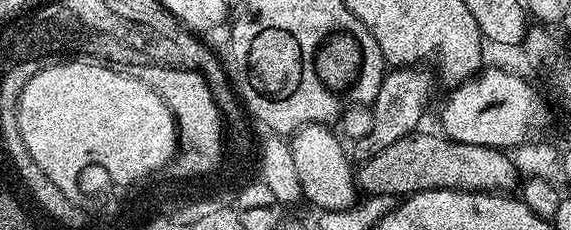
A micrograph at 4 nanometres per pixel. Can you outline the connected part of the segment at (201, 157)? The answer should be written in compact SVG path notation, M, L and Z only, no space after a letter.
M186 66L143 67L140 68L139 77L146 85L160 88L164 100L173 104L177 120L183 127L183 140L177 146L170 176L185 179L191 175L212 174L222 162L224 130L221 111L216 107L208 81L199 72Z

